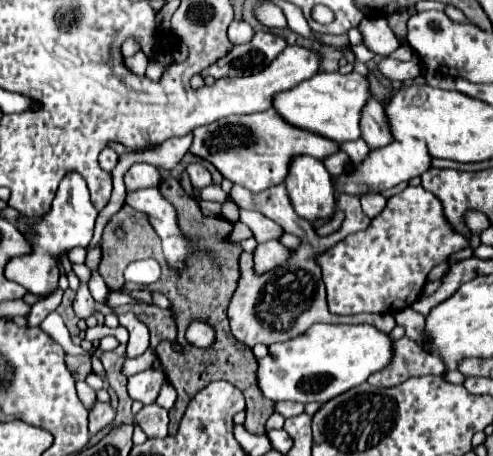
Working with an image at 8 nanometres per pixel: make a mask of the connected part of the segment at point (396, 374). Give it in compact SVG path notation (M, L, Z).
M400 338L392 344L392 362L386 366L386 370L380 370L368 378L368 384L386 388L386 386L398 386L404 380L412 376L444 376L446 366L438 356L426 354L420 350L420 346L410 338Z

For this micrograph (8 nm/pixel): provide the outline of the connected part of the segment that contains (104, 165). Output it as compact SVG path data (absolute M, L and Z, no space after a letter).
M104 148L104 150L100 152L100 156L98 156L98 162L100 162L100 168L102 168L102 170L110 172L110 170L116 166L116 162L118 162L118 154L116 154L112 148Z

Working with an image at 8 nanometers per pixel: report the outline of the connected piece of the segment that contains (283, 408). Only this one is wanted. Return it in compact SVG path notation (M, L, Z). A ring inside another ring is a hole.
M282 402L278 408L274 408L274 412L278 412L278 414L282 414L286 420L288 418L292 418L292 416L298 416L298 414L302 414L304 412L304 408L300 406L300 404L292 404L292 402Z

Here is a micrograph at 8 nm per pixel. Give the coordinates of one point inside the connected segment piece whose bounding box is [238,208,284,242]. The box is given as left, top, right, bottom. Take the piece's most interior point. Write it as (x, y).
(264, 229)

